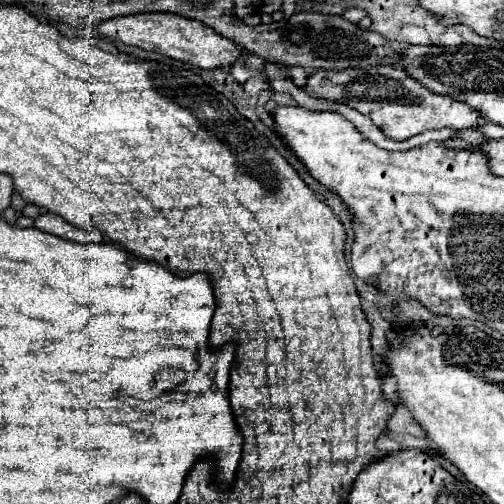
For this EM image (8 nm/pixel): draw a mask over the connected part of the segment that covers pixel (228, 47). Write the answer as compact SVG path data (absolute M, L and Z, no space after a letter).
M144 12L144 14L118 16L118 18L100 22L98 32L104 38L120 40L124 44L138 46L144 50L154 50L164 56L170 56L170 58L176 58L176 60L182 60L182 62L188 62L188 64L194 64L206 70L228 66L240 56L240 48L232 40L220 36L210 26L204 26L198 20L190 20L190 18L168 14L168 12Z

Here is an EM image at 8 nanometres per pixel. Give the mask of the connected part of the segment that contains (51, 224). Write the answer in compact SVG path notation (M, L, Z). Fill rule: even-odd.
M42 214L34 220L36 228L42 230L42 232L48 232L48 234L56 234L60 238L70 238L74 242L102 242L104 236L100 230L92 228L92 230L84 230L84 228L78 228L78 226L72 226L68 224L64 218L56 216L56 214Z

